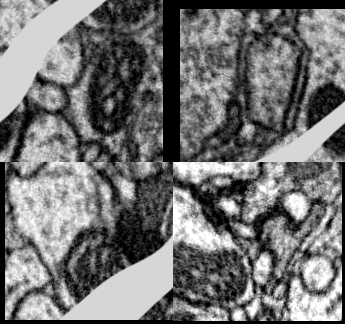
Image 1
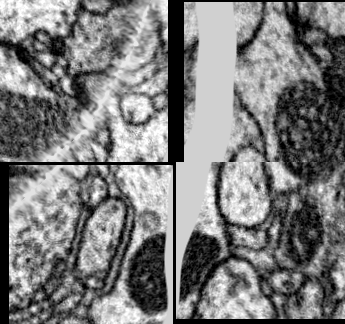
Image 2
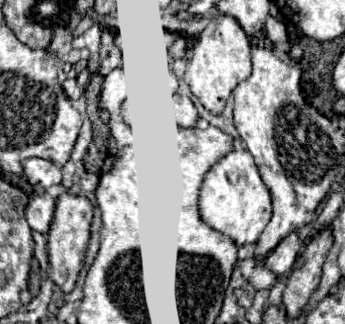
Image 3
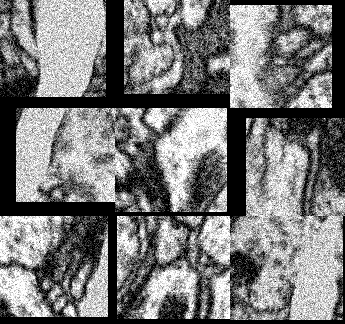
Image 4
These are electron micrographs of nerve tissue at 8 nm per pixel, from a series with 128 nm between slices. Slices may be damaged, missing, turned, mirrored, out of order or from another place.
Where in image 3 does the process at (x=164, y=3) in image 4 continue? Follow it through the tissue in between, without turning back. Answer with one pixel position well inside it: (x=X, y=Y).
(x=248, y=1)

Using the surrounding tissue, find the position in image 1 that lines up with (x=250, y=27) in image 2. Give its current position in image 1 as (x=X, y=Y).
(x=37, y=171)

